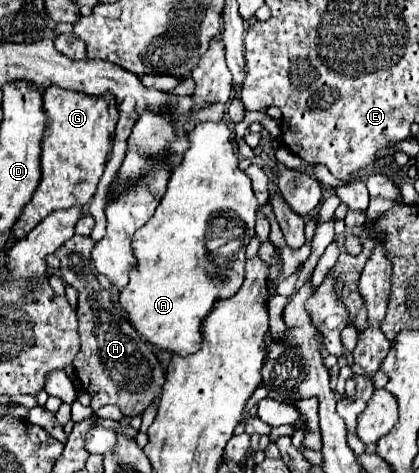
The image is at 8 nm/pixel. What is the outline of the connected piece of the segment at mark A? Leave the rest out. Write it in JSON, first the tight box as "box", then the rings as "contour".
{"box":[119,122,257,356],"contour":[[[201,122],[191,132],[187,132],[187,138],[189,148],[185,150],[181,164],[171,172],[169,186],[159,208],[155,210],[153,218],[133,236],[133,252],[137,256],[139,268],[131,272],[129,284],[119,294],[119,302],[129,312],[137,332],[157,348],[179,356],[187,356],[199,348],[201,322],[211,312],[217,298],[229,298],[243,284],[245,248],[241,248],[235,256],[235,266],[227,266],[225,270],[215,266],[207,254],[207,228],[213,220],[213,212],[249,212],[249,228],[255,228],[257,212],[257,200],[249,176],[239,170],[241,156],[231,142],[231,130],[215,122]]]}

